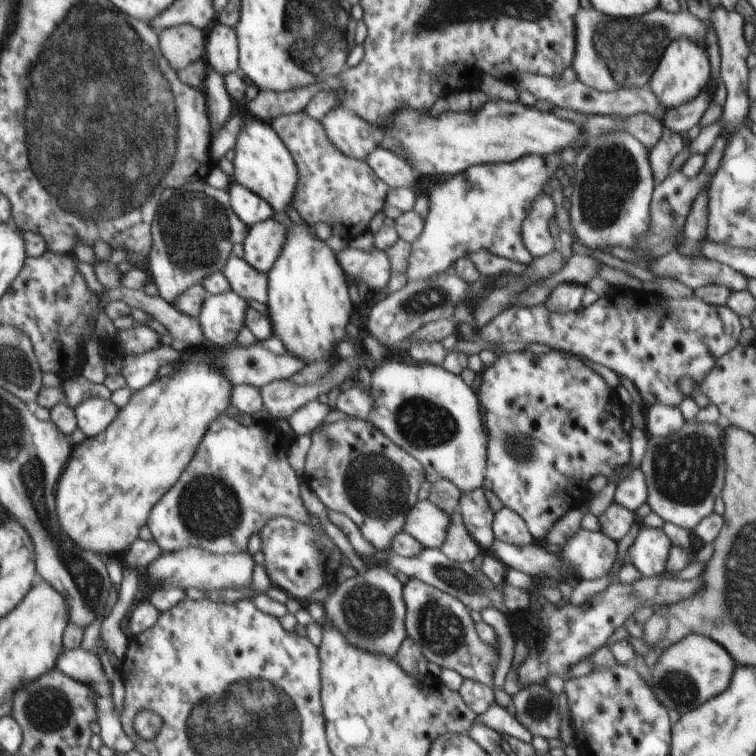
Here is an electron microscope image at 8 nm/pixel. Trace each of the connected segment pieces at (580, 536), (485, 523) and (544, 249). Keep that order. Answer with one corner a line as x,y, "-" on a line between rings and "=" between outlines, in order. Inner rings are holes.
580,529
568,542
562,554
580,580
600,578
611,571
618,556
617,542
602,531
=
478,487
470,492
461,493
458,510
461,512
466,530
480,548
488,553
495,541
491,527
494,512
487,501
485,489
=
545,193
533,202
531,212
522,223
521,235
533,257
541,257
554,250
554,238
548,224
555,214
554,201

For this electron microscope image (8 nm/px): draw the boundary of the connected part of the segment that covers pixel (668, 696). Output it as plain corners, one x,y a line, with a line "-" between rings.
689,634
670,645
652,667
652,690
668,710
674,709
683,715
724,692
730,684
734,666
735,660
721,644
704,635

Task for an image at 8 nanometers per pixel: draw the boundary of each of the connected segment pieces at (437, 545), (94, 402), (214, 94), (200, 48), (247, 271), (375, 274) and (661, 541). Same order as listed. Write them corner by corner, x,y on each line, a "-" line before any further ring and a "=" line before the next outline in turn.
430,499
419,500
409,511
406,517
404,532
413,536
426,549
440,549
447,537
447,530
451,523
451,515
444,512
=
91,398
82,402
74,410
77,426
90,439
104,432
117,417
120,409
110,399
=
209,68
204,82
204,91
209,100
213,131
221,132
221,128
232,114
232,99
226,90
223,75
=
191,24
168,27
161,34
162,52
179,71
204,59
206,43
202,29
=
231,256
222,272
228,279
231,290
238,293
238,296
267,304
267,273
258,272
246,260
=
347,245
334,254
340,268
356,282
366,281
373,292
386,290
391,277
391,264
385,251
363,251
=
641,526
638,536
628,549
627,553
630,554
630,562
641,572
644,577
660,577
662,572
666,573
666,563
671,549
671,540
663,529
647,529

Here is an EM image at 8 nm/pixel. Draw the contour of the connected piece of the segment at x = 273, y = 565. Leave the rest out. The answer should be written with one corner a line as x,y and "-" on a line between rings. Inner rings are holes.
279,516
268,521
261,528
259,535
261,551
265,554
266,572
272,584
276,584
293,598
304,600
326,583
327,555
322,550
332,550
334,544
321,527

